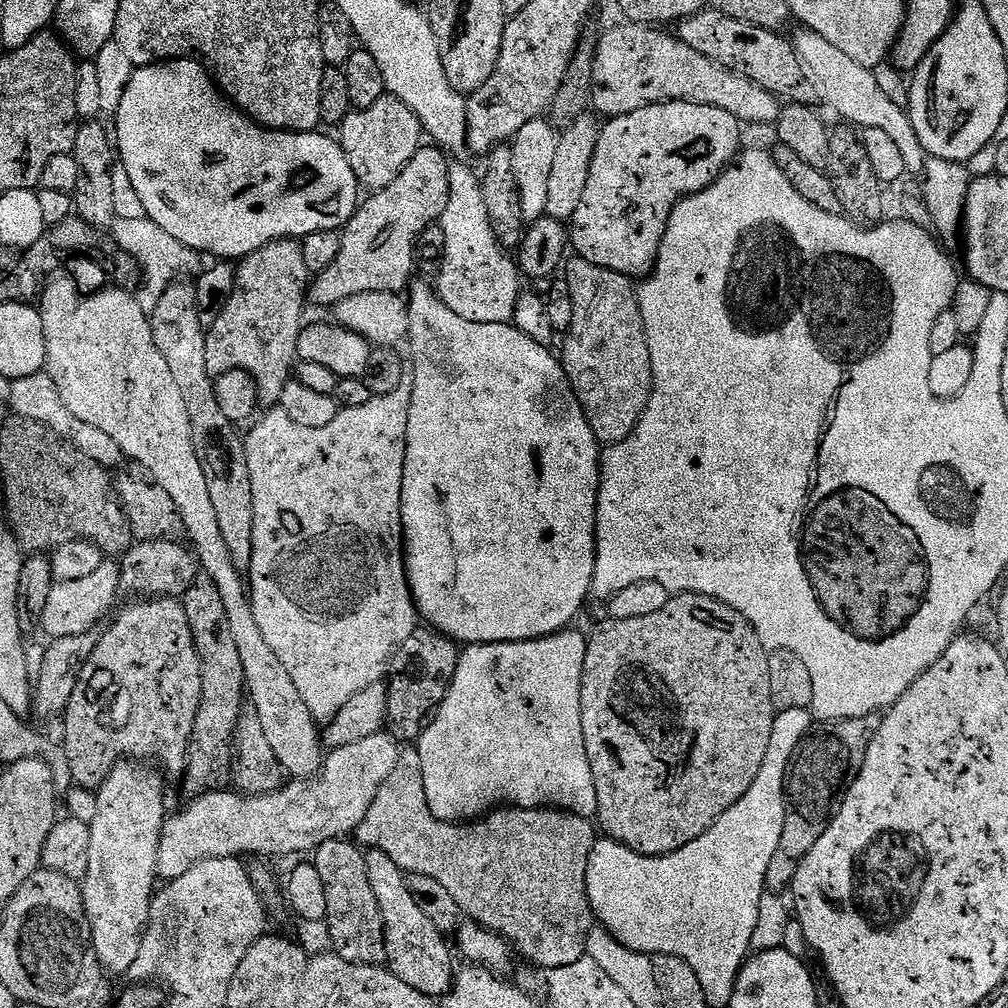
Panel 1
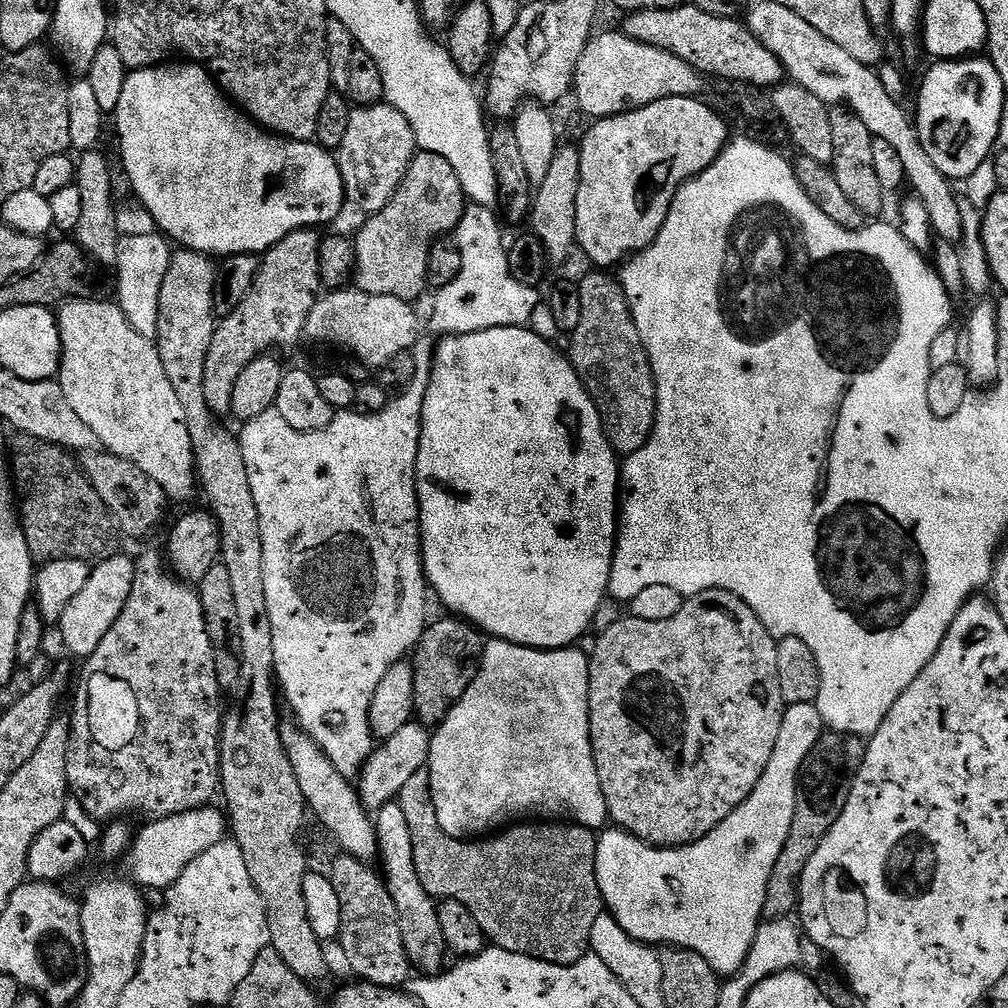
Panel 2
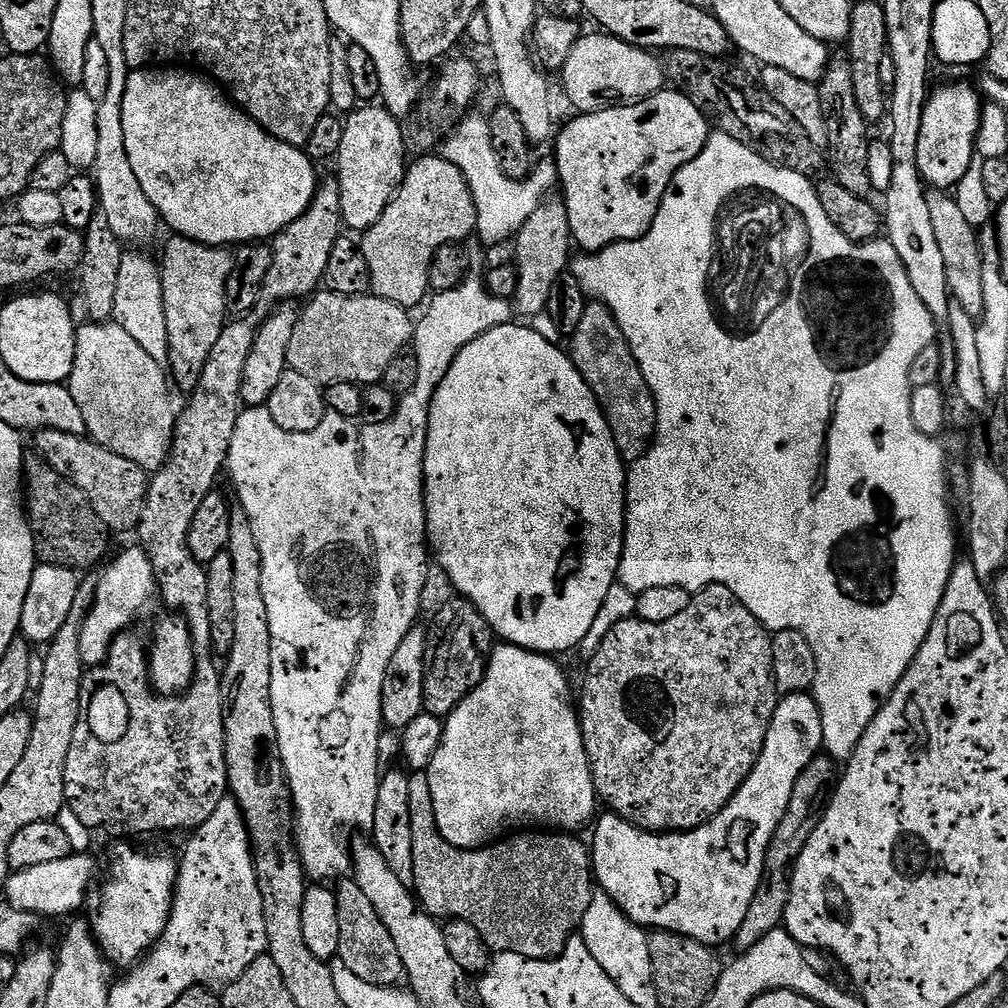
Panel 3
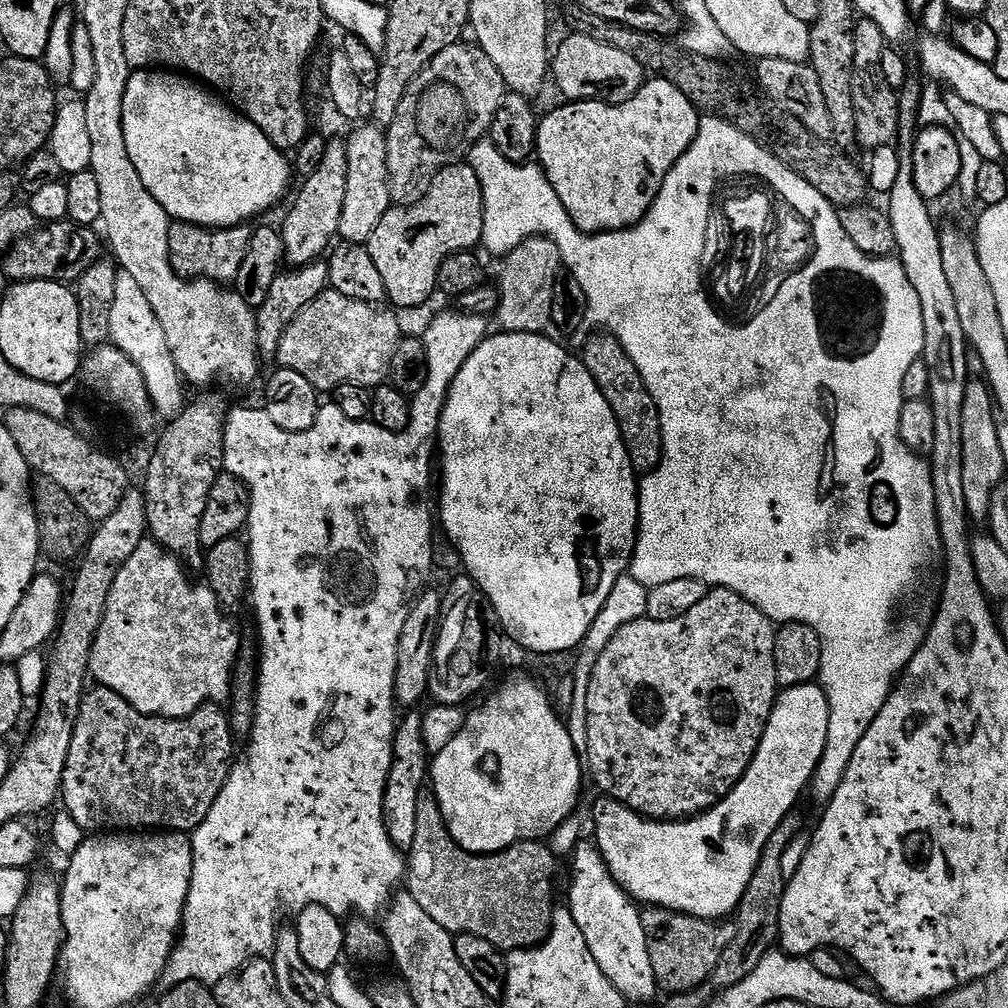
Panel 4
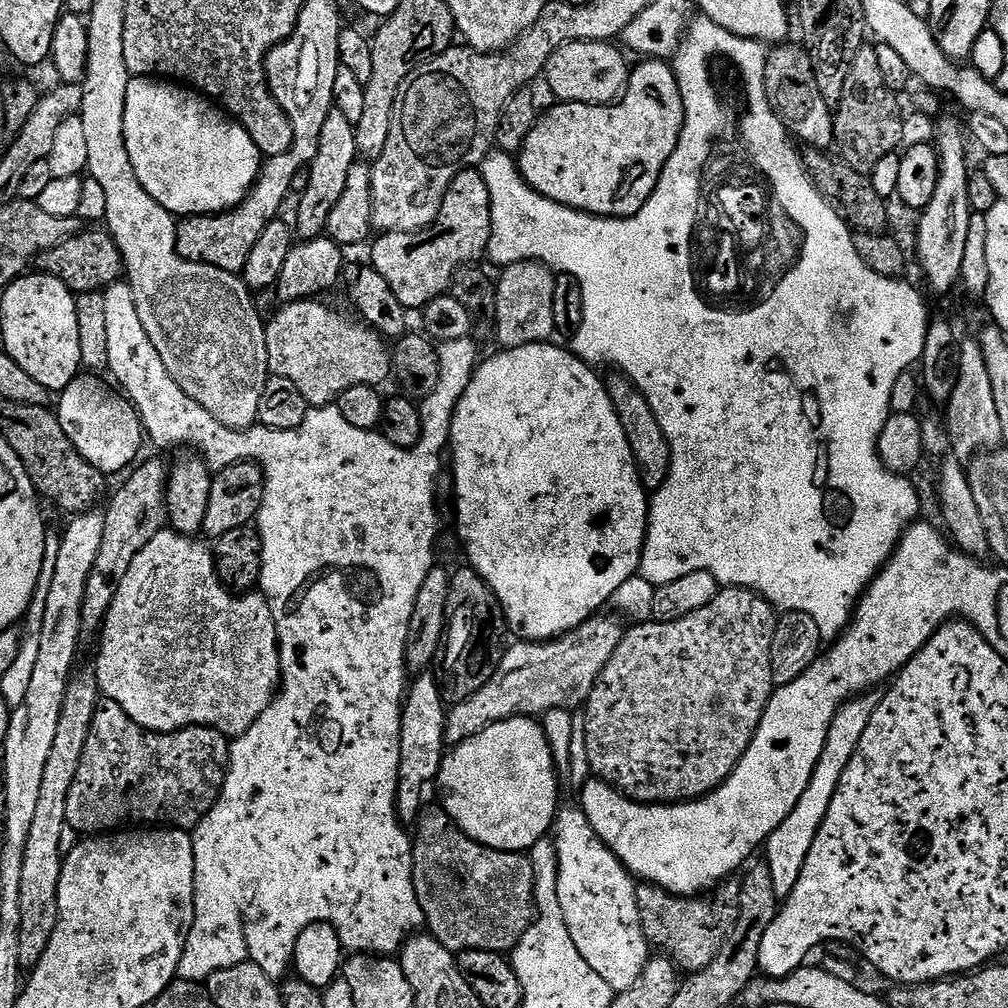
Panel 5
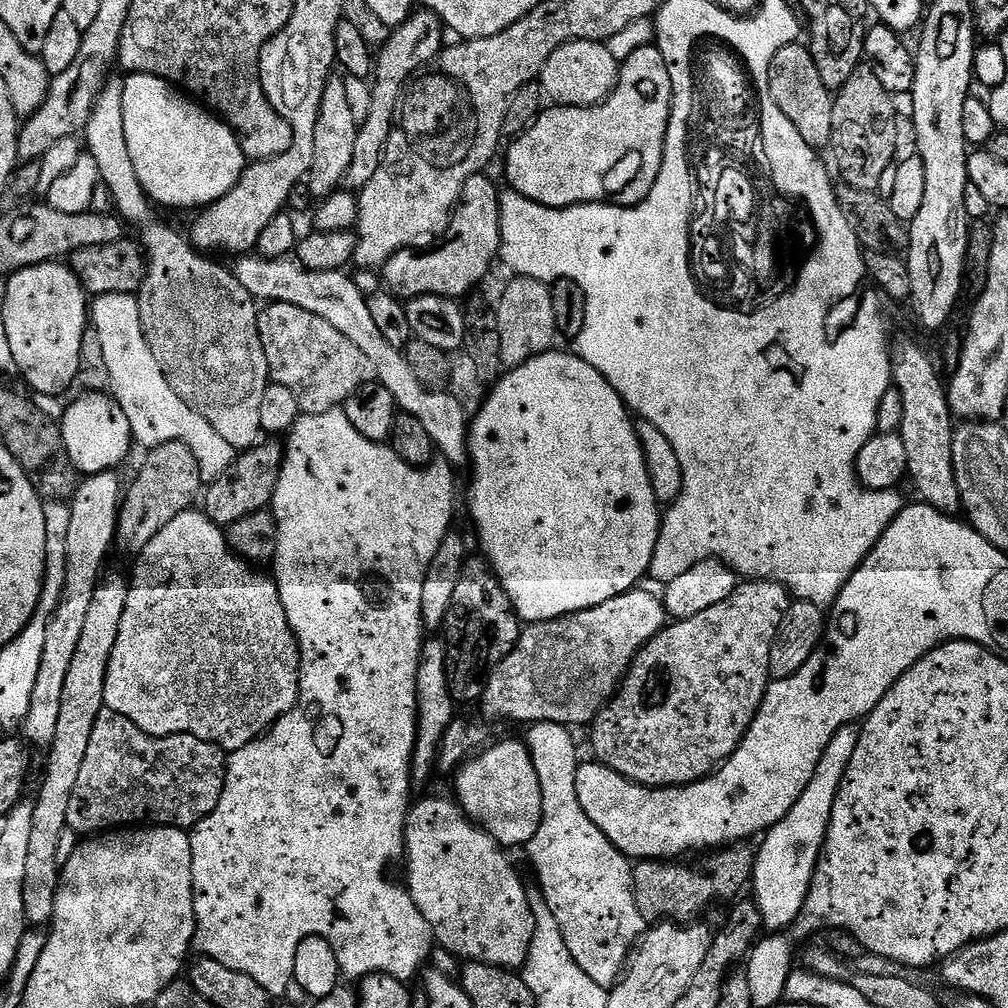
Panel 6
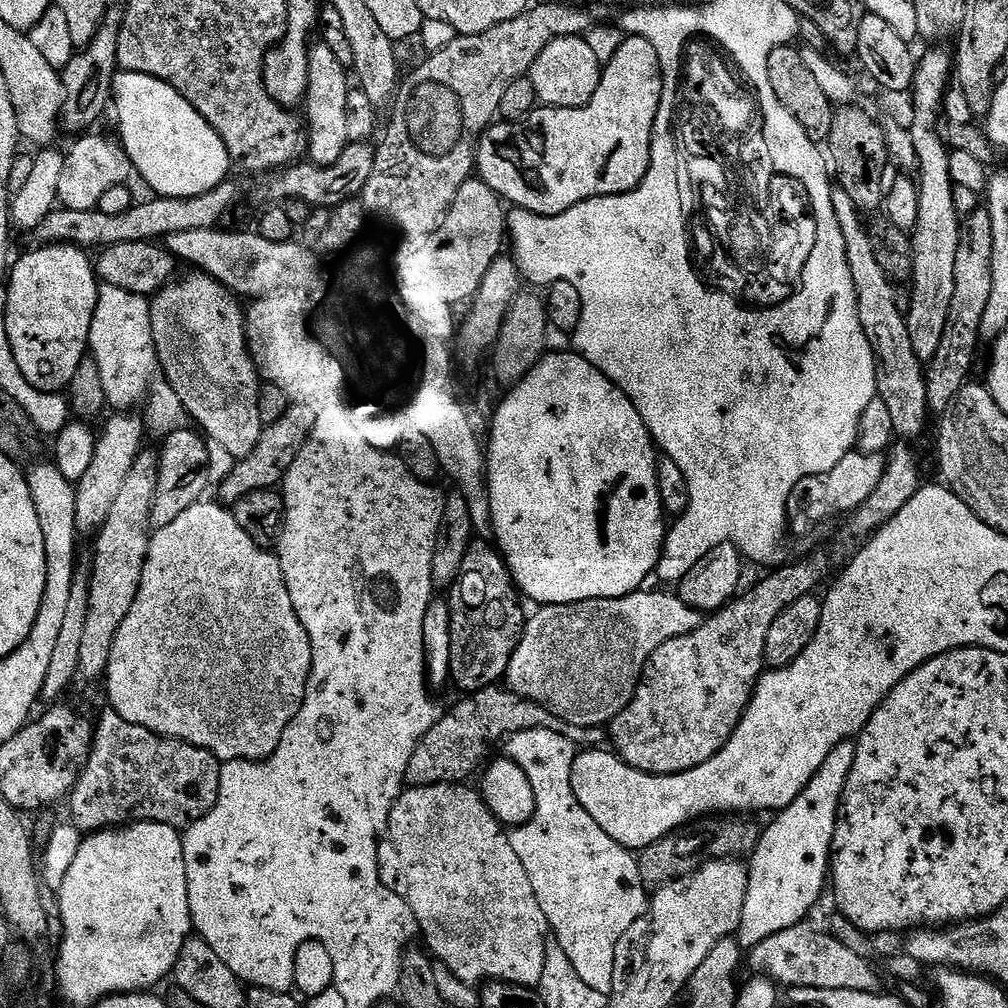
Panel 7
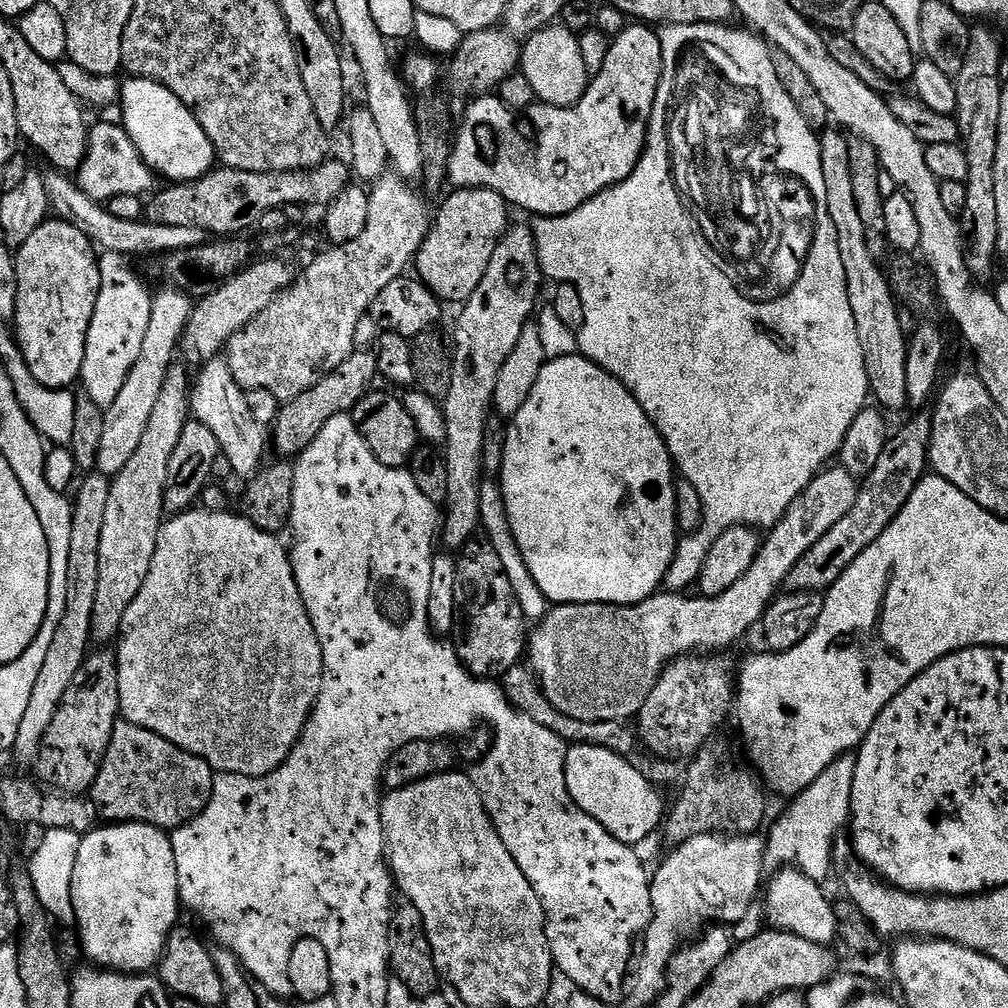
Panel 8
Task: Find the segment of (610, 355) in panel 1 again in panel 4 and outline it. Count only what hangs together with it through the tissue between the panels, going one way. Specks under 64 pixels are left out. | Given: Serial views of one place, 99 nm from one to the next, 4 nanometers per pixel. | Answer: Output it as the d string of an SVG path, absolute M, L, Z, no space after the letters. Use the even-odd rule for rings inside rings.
M611 334L596 335L600 336L590 337L582 351L586 370L590 370L590 378L598 382L602 398L610 402L610 410L614 410L614 418L633 468L640 474L653 472L662 458L662 426L658 406L654 398L650 398L650 390L646 390L646 382L642 382L642 374L638 374L638 366L630 362L630 354L626 354L622 342Z

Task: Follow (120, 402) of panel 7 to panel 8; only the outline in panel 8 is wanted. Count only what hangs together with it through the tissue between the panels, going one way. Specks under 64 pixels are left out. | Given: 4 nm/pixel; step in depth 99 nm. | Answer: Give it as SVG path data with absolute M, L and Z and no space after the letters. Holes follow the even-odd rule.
M105 252L99 257L100 289L98 290L98 306L94 306L94 318L90 322L90 330L86 334L86 358L82 362L79 383L84 384L83 395L88 396L94 406L109 408L114 406L114 398L118 398L118 390L122 390L124 378L134 370L134 362L138 362L138 354L142 354L142 341L146 338L146 326L150 323L153 293L136 277L131 268L129 257L119 256L113 252Z

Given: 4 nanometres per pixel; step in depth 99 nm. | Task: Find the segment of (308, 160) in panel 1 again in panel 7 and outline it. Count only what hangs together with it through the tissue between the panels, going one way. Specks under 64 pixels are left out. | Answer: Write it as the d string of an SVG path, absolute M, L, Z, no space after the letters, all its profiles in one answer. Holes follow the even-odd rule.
M117 71L114 112L120 123L118 139L130 158L135 175L141 176L156 196L194 198L214 190L229 179L234 165L220 135L166 82L141 72Z

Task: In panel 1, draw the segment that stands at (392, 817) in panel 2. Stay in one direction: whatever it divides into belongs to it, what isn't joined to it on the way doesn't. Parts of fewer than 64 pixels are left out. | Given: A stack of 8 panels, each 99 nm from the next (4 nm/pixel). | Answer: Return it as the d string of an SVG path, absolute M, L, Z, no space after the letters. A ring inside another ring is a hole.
M372 850L372 851L369 851L367 853L365 860L366 860L367 873L368 873L369 878L370 878L370 889L374 890L374 895L375 895L375 897L378 900L378 909L381 910L382 922L385 923L385 940L384 940L384 942L385 942L385 950L386 950L386 954L387 954L386 967L387 967L388 971L389 972L393 972L398 978L402 978L402 982L406 982L406 986L414 986L414 990L418 990L422 994L426 994L427 996L430 996L430 997L433 997L433 998L444 998L444 997L447 997L448 991L450 991L451 988L452 988L452 981L454 979L454 967L452 968L452 952L453 952L453 949L450 947L450 944L449 944L449 948L450 949L448 949L448 944L447 944L446 941L444 941L444 940L447 940L446 936L445 936L445 933L440 932L438 930L438 926L434 926L434 922L430 922L430 918L426 918L426 913L423 910L421 910L420 907L414 902L414 894L410 894L410 886L408 885L408 876L402 871L402 869L400 869L396 865L396 863L394 862L394 858L390 858L386 854L382 854L381 852Z

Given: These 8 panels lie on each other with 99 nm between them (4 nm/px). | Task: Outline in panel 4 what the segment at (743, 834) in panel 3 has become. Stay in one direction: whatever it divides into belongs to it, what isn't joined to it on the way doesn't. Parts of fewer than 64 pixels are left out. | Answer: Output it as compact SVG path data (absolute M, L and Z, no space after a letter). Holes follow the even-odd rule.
M819 683L799 684L793 688L786 688L777 695L776 704L772 707L772 713L768 719L768 725L762 734L762 742L758 746L758 750L754 754L754 758L750 762L746 774L736 783L734 790L730 790L730 794L725 800L719 800L708 811L701 812L700 815L686 820L665 822L662 820L649 820L643 816L639 816L634 810L630 810L625 804L619 804L616 800L600 798L600 801L595 801L592 810L594 843L599 848L602 858L606 862L606 866L610 870L610 874L618 882L618 886L622 886L625 892L640 906L665 908L671 912L684 912L687 916L702 918L703 920L724 920L725 918L731 917L736 909L740 907L742 894L746 894L746 886L750 886L750 878L758 866L758 858L762 854L762 850L766 846L770 834L774 834L774 830L778 830L778 826L795 809L792 807L799 802L800 795L806 792L806 789L811 785L812 775L816 772L818 762L822 758L822 750L826 746L826 730L829 726L830 714L828 713L828 699Z

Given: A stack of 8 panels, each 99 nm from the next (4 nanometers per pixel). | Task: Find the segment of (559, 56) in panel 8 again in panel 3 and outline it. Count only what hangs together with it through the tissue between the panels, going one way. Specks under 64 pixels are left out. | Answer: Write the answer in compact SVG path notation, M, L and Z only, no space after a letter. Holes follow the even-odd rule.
M581 35L562 69L564 92L577 113L601 112L624 104L637 104L655 92L665 91L666 73L659 55L647 48L622 42L617 36L596 35L600 36Z

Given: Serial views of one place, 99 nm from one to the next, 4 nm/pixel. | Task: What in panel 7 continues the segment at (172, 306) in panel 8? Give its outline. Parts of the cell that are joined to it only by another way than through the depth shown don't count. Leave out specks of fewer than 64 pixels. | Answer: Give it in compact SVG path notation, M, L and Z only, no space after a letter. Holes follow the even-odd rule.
M124 410L119 414L112 414L103 421L104 429L99 429L96 438L94 459L90 462L86 474L75 485L76 489L76 531L77 533L95 534L106 522L106 514L110 514L110 506L118 499L123 484L138 458L138 454L145 447L144 436L146 429L144 421L139 415Z

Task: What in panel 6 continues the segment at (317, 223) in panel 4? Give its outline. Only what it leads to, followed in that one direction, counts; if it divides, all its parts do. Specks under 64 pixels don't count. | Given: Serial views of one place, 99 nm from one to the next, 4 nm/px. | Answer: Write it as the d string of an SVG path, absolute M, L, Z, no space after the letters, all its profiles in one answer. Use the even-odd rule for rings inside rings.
M329 75L326 88L322 90L322 106L318 110L318 126L314 126L314 166L306 177L313 201L319 202L332 195L343 185L346 170L350 170L350 158L354 158L354 142L360 126L354 122L354 114L346 99L343 79Z

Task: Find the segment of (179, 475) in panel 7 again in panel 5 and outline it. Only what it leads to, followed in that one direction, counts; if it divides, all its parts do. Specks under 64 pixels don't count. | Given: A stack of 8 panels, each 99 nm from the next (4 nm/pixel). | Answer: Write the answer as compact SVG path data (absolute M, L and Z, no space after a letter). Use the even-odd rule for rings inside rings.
M160 460L137 463L123 477L124 485L113 494L108 508L103 509L106 531L102 534L102 546L98 550L94 570L90 572L90 582L86 582L86 598L82 598L82 630L85 637L95 637L101 631L114 602L114 594L118 594L118 586L122 586L126 570L130 570L130 562L138 558L138 550L142 550L154 534L165 531L168 524L168 470L169 465Z

